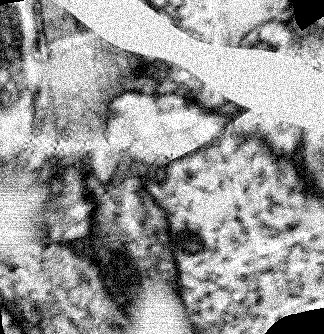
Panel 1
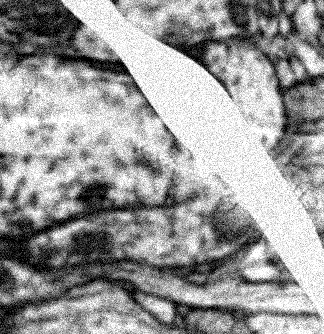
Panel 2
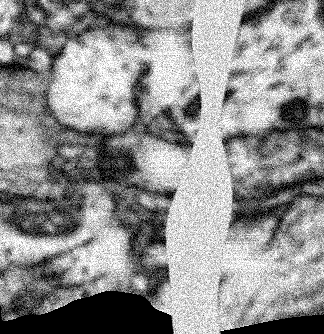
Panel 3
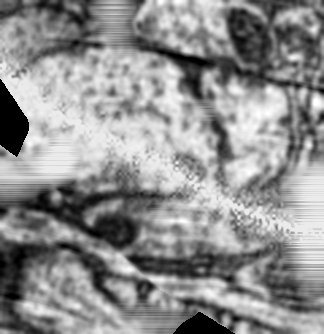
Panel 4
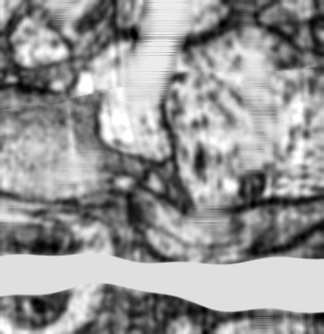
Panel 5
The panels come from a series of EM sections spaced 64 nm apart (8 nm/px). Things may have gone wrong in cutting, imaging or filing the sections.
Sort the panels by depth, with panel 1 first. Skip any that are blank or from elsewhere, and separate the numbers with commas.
1, 5, 3, 2, 4

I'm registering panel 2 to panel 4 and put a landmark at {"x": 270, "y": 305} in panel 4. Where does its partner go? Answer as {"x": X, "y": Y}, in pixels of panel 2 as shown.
{"x": 279, "y": 289}

